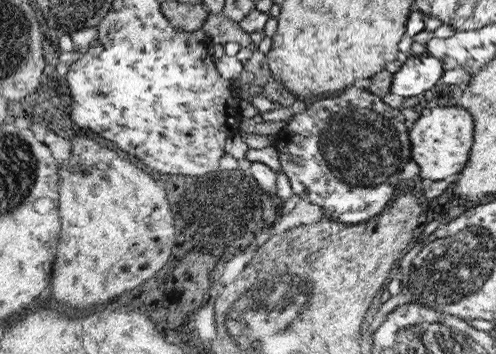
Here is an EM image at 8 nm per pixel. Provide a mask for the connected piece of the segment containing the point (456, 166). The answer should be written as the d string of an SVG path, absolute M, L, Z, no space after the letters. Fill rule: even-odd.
M456 105L420 107L420 116L411 130L412 159L420 168L420 176L428 180L444 180L467 167L474 143L475 119L467 109Z

